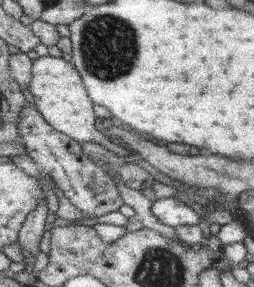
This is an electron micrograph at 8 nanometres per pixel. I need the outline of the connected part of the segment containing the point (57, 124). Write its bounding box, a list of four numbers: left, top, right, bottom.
[29,56,105,144]

